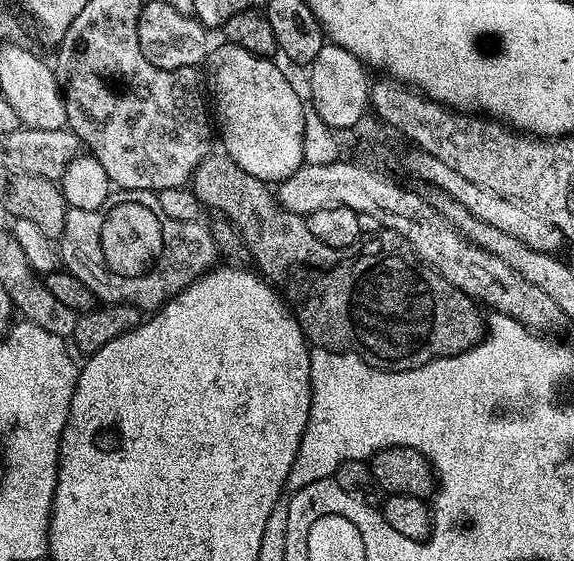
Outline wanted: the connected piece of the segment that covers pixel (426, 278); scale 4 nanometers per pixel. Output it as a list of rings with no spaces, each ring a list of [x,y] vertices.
[[[210,152],[203,163],[199,163],[191,178],[191,188],[206,210],[214,209],[227,220],[233,221],[229,223],[239,234],[239,241],[241,237],[242,243],[253,256],[252,264],[266,278],[277,277],[276,284],[284,300],[301,324],[306,338],[314,346],[354,353],[371,367],[398,373],[440,357],[461,353],[481,340],[483,317],[481,321],[478,304],[466,293],[447,283],[443,275],[439,275],[420,259],[408,261],[397,253],[369,253],[357,261],[358,250],[352,248],[340,254],[341,261],[325,269],[327,250],[323,243],[319,243],[319,239],[315,239],[315,235],[311,235],[305,226],[305,217],[278,205],[274,194],[270,190],[268,193],[265,190],[268,188],[259,179],[255,179],[255,175],[247,175],[247,171],[243,171],[243,167],[239,167],[224,152]]]

